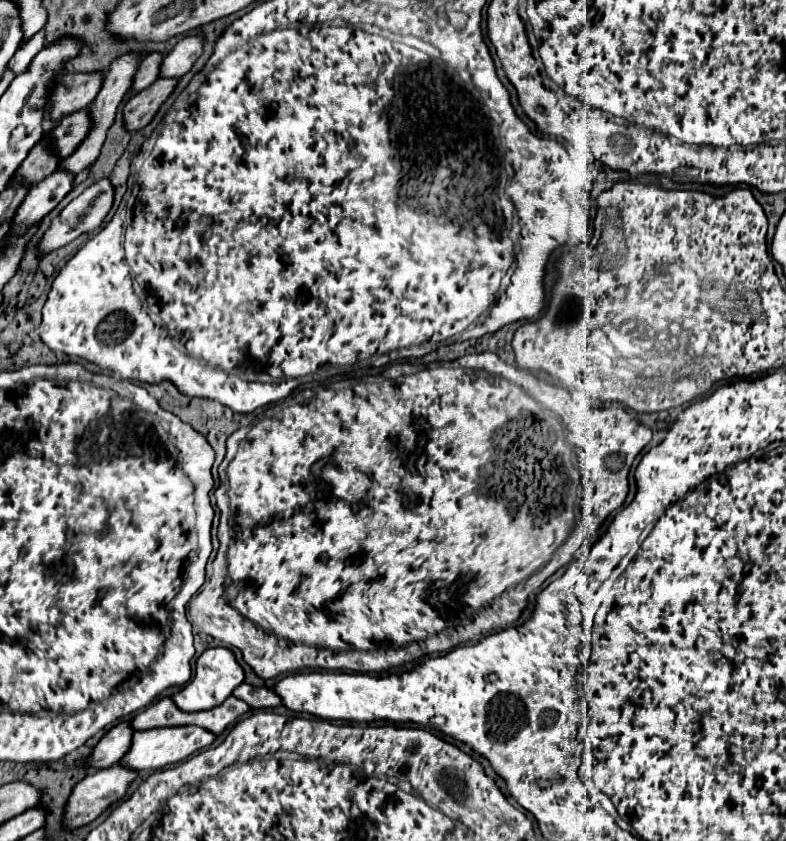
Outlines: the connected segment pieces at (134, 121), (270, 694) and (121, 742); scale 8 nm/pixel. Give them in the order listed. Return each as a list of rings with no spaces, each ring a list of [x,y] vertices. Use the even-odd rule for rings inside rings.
[[[158,78],[152,86],[142,90],[140,94],[132,96],[124,108],[124,122],[130,132],[136,132],[144,128],[158,108],[168,100],[168,96],[174,92],[180,78]]]
[[[244,682],[232,694],[240,700],[246,700],[246,704],[254,710],[258,710],[258,708],[276,708],[276,706],[282,704],[280,696],[272,688],[266,688],[266,686],[256,688],[256,686],[250,686],[250,684]]]
[[[120,722],[106,732],[106,736],[98,742],[94,754],[90,756],[90,764],[94,768],[108,768],[118,764],[132,746],[132,724]]]

